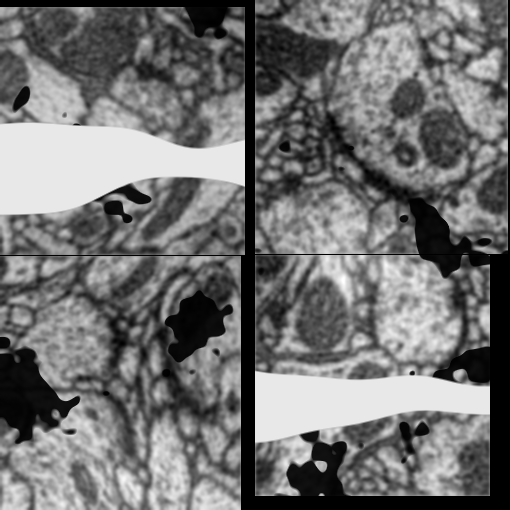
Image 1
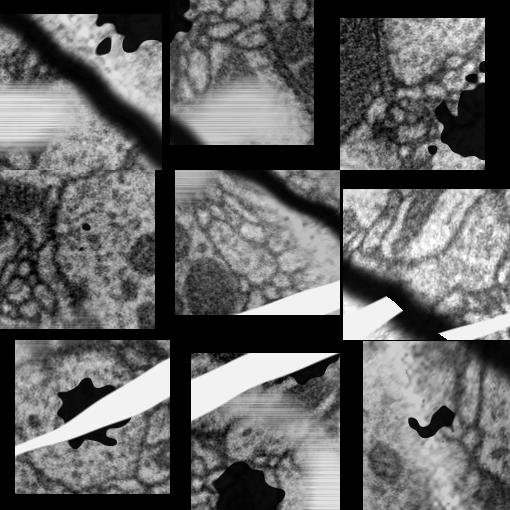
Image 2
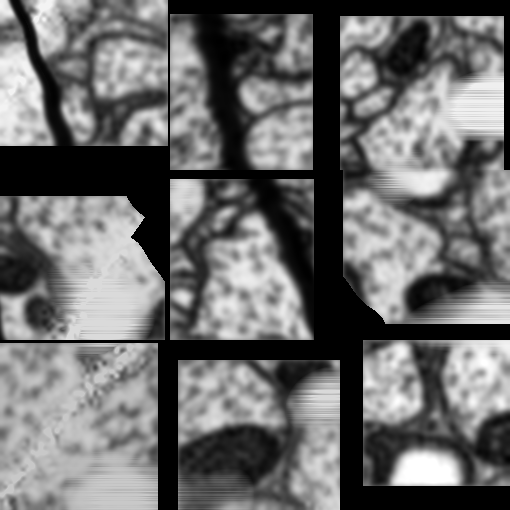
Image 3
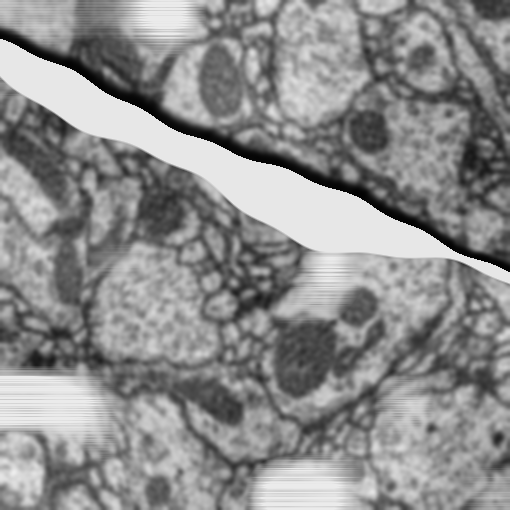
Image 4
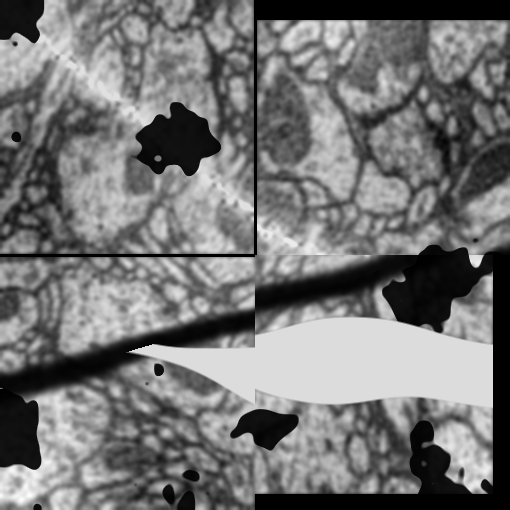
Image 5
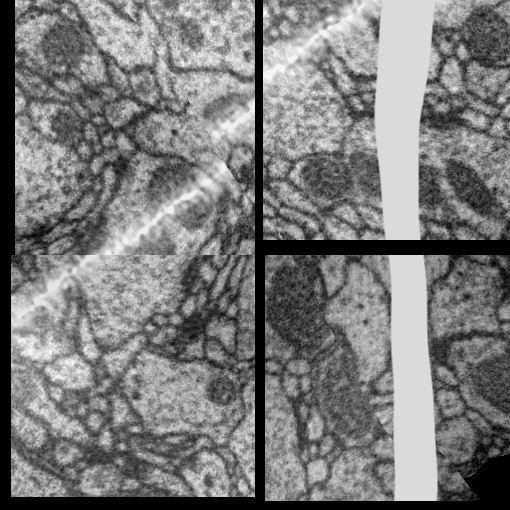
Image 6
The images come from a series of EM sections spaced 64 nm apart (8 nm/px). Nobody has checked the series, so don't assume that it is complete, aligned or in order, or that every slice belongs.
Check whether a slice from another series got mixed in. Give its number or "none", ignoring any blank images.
3

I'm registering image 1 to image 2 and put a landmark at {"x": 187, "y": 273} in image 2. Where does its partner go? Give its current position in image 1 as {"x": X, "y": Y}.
{"x": 421, "y": 123}

